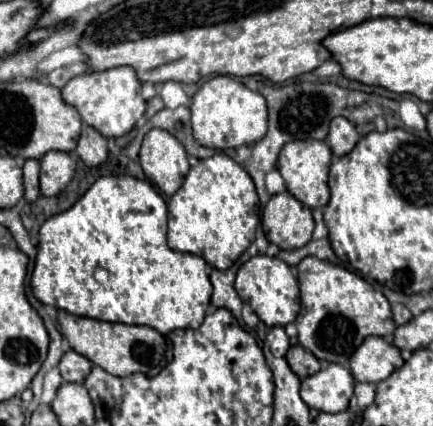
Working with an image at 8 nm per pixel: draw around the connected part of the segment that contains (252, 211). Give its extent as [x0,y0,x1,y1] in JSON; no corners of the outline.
[167,152,259,270]

